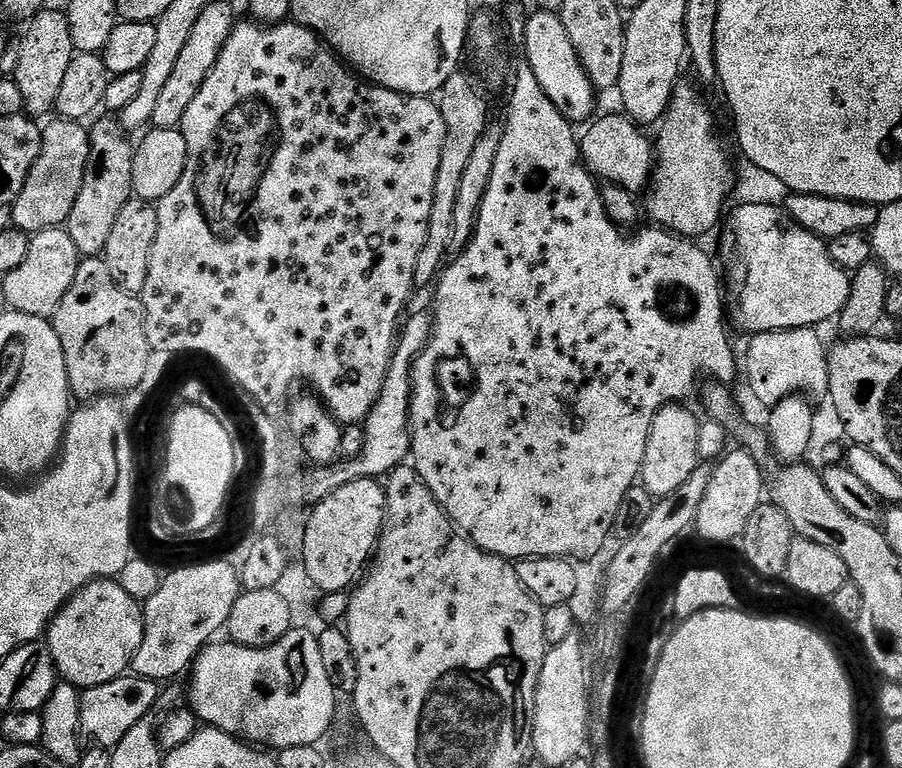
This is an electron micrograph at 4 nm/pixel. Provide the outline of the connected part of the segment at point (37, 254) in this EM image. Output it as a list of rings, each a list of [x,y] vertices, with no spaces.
[[[67,227],[35,233],[22,266],[18,266],[18,270],[10,270],[10,274],[2,278],[4,300],[8,303],[5,305],[13,312],[30,314],[43,320],[55,316],[58,306],[62,306],[62,298],[66,298],[66,290],[74,286],[74,274],[78,274],[81,259],[78,246],[74,246],[74,238],[70,238]]]

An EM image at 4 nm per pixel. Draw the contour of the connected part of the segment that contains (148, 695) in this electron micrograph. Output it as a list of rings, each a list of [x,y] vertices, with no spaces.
[[[125,674],[102,686],[83,689],[80,697],[80,735],[89,745],[113,749],[126,738],[126,734],[142,722],[157,707],[162,688],[155,680],[135,674]]]

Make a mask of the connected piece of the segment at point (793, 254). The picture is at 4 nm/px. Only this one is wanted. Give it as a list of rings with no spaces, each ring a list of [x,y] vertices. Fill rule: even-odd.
[[[743,203],[737,207],[728,220],[728,244],[732,247],[732,253],[728,256],[728,276],[726,272],[726,284],[730,289],[730,316],[731,319],[732,316],[736,319],[737,326],[745,328],[748,334],[755,334],[758,332],[781,332],[791,328],[816,328],[821,326],[820,324],[826,323],[827,320],[835,321],[839,317],[840,311],[846,306],[852,293],[852,276],[832,261],[826,241],[814,234],[810,234],[810,230],[800,228],[798,222],[794,222],[788,217],[783,207]]]

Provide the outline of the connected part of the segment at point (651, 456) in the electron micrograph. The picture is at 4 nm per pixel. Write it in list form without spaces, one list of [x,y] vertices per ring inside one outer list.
[[[667,404],[654,418],[654,426],[650,430],[650,442],[646,442],[646,458],[640,467],[642,487],[653,498],[663,498],[670,495],[701,463],[698,454],[698,434],[701,421],[690,409],[680,404]]]

